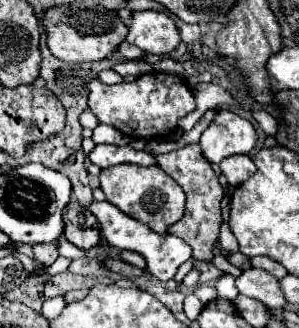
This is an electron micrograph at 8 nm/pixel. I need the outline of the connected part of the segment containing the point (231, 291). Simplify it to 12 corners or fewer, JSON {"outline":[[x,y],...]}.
{"outline":[[224,274],[216,280],[220,298],[234,302],[234,276]]}

